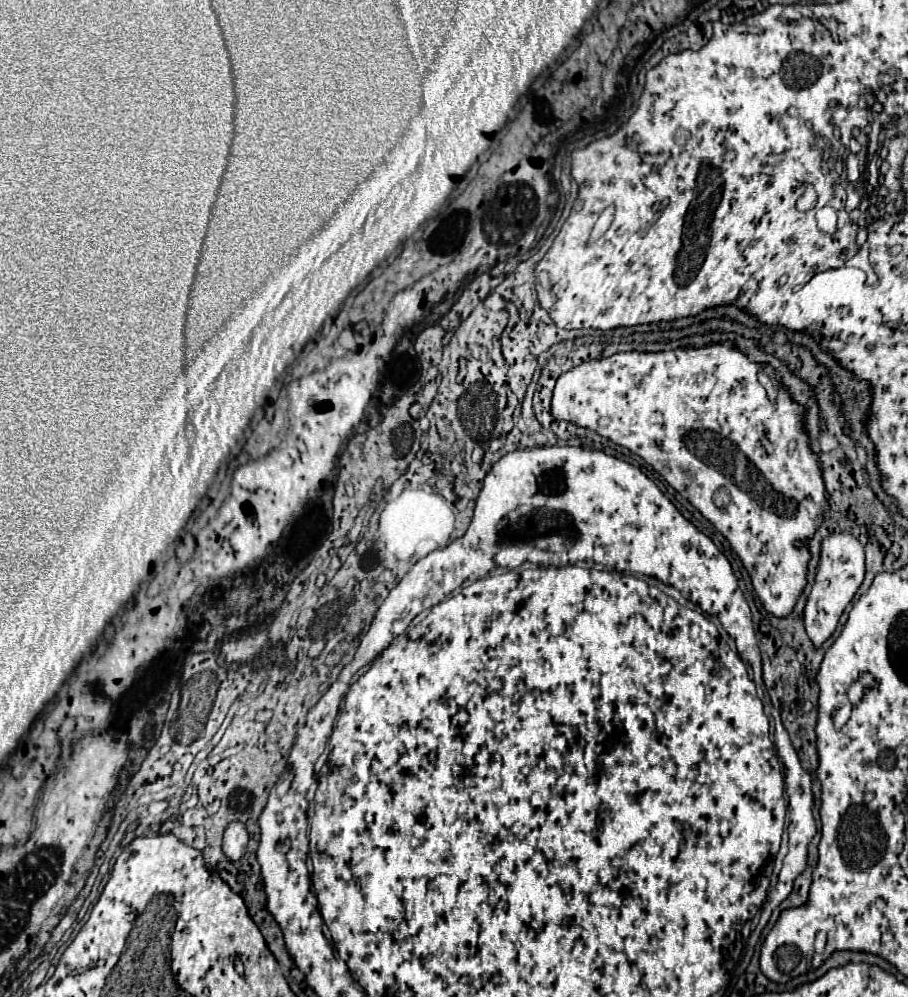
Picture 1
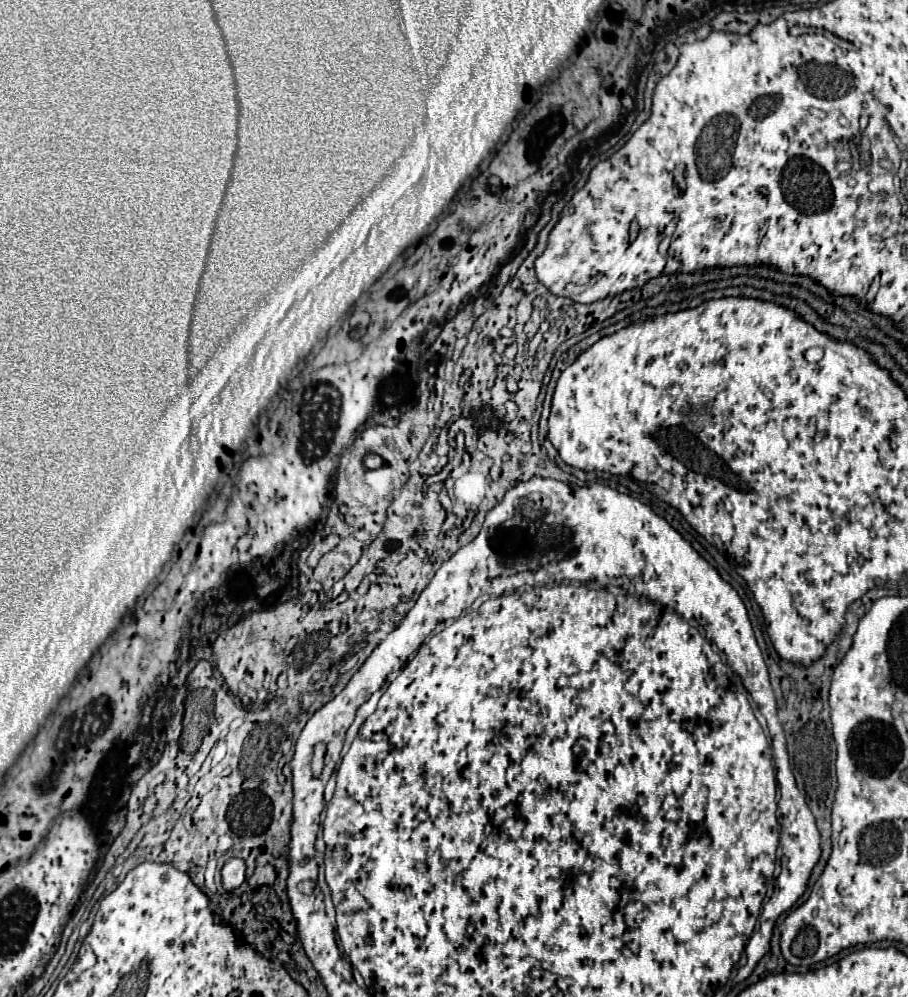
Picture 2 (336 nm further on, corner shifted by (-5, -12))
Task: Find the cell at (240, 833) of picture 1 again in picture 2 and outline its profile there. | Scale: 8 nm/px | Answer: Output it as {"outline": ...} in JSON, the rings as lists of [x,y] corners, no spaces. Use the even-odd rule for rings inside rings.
{"outline":[[[229,858],[221,868],[221,880],[227,892],[241,888],[241,884],[245,882],[245,862],[241,858]]]}

